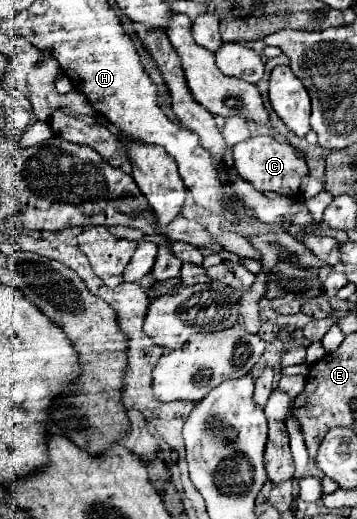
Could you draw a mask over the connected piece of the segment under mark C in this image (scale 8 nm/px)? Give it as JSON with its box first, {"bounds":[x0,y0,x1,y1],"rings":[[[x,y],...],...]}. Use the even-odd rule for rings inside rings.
{"bounds":[234,136,308,196],"rings":[[[254,136],[234,146],[234,168],[236,172],[248,180],[254,182],[256,190],[260,192],[278,192],[284,196],[294,196],[300,190],[302,176],[308,174],[308,166],[304,160],[300,160],[294,152],[294,148],[286,142],[278,142],[272,136]]]}

